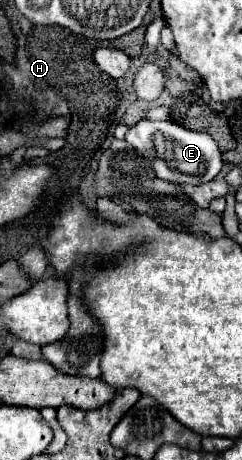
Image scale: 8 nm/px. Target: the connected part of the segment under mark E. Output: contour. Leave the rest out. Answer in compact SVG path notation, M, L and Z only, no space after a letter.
M140 120L134 124L128 134L126 142L130 142L154 168L156 176L176 184L204 184L214 180L222 166L222 152L214 138L206 132L186 130L174 122L154 122L154 120Z

